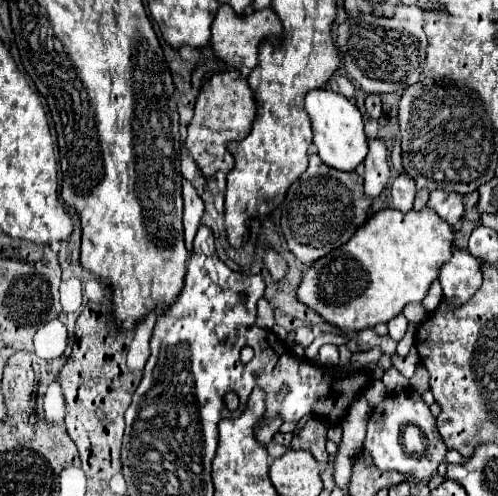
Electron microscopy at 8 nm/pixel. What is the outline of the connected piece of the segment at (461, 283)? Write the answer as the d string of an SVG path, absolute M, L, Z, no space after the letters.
M454 249L440 271L442 301L452 309L464 305L482 285L482 265L468 253Z

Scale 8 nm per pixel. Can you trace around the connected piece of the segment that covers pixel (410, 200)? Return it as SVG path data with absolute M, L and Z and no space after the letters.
M400 173L394 183L392 183L392 203L394 209L398 211L410 211L414 205L414 195L416 195L416 183L412 183L412 179L406 173Z

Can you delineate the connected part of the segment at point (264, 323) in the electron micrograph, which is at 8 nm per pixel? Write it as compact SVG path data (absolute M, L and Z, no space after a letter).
M260 299L260 301L258 301L256 325L262 327L262 329L272 329L272 327L274 327L274 313L272 313L272 307L268 305L266 299Z

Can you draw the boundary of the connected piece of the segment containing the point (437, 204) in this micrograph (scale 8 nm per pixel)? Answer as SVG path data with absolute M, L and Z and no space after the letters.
M432 191L428 207L432 207L450 225L456 225L456 221L460 221L464 213L462 195L448 193L448 191Z

